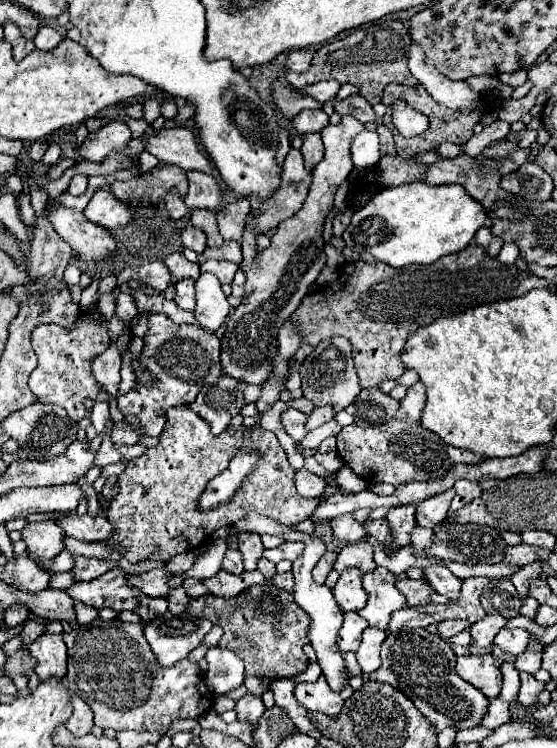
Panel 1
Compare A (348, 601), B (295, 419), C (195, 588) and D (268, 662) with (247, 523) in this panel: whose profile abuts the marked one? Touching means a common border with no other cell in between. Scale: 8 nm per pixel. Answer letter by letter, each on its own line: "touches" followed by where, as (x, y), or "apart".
A: touches (335, 599)
B: apart
C: apart
D: touches (305, 613)

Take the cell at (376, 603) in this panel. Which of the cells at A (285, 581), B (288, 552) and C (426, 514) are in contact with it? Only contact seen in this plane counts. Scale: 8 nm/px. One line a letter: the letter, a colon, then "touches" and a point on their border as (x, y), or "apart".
A: apart
B: apart
C: apart

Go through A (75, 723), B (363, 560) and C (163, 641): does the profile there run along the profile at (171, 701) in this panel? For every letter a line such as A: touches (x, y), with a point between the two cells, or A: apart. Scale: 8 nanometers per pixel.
A: touches (87, 705)
B: apart
C: touches (155, 652)

